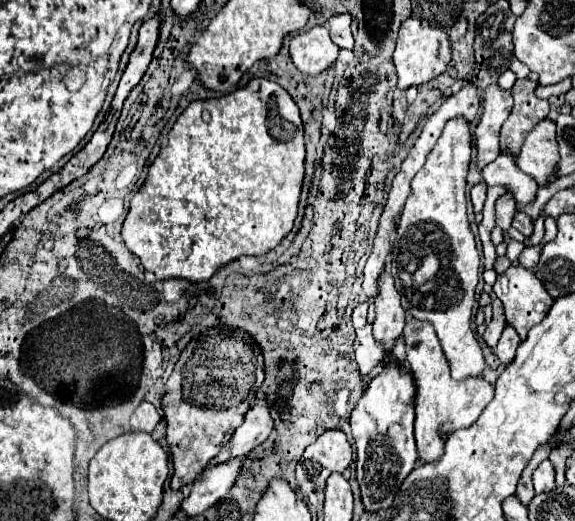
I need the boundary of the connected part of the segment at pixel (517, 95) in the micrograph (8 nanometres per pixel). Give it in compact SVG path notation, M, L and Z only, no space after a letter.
M517 79L511 89L513 109L501 127L499 147L501 151L509 151L515 159L521 149L521 141L525 139L523 135L549 113L549 103L535 95L535 87L537 83L531 79Z

